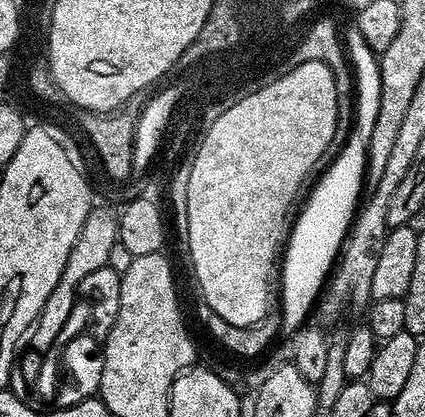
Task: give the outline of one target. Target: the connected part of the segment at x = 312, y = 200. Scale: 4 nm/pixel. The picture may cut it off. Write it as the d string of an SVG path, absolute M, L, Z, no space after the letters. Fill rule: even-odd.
M354 35L353 41L346 43L345 54L349 58L349 67L353 73L353 90L355 93L355 107L353 108L353 127L349 129L349 138L340 145L341 153L329 164L329 169L317 180L317 185L309 192L305 205L296 213L291 224L291 231L287 237L287 243L283 249L283 263L279 268L279 284L281 280L281 327L286 333L292 334L306 323L309 311L313 303L318 303L323 289L327 284L327 277L334 267L335 261L349 235L353 217L357 214L359 201L362 199L361 183L364 185L367 180L367 157L369 154L369 139L371 130L375 126L375 118L379 118L379 94L381 93L381 66L378 53L373 52L365 45L365 39Z

